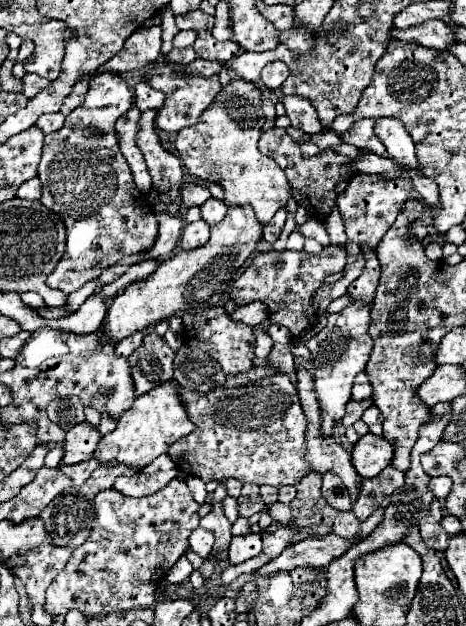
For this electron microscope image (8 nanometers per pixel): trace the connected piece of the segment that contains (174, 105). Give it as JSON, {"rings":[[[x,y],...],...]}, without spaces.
{"rings":[[[158,65],[156,69],[148,71],[148,83],[152,83],[156,89],[166,93],[166,101],[158,111],[156,117],[156,127],[164,131],[180,131],[184,127],[192,127],[200,121],[200,115],[204,109],[214,101],[218,91],[222,89],[218,75],[214,77],[184,77],[184,75],[174,75],[174,65]]]}

